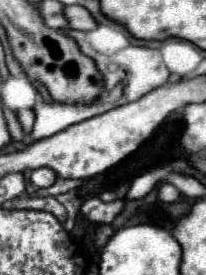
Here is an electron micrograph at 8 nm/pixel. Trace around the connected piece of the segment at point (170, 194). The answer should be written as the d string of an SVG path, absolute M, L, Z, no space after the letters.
M168 183L158 189L158 199L164 201L164 203L174 203L174 201L178 201L178 197L180 197L178 189L172 187L172 185L168 185Z

